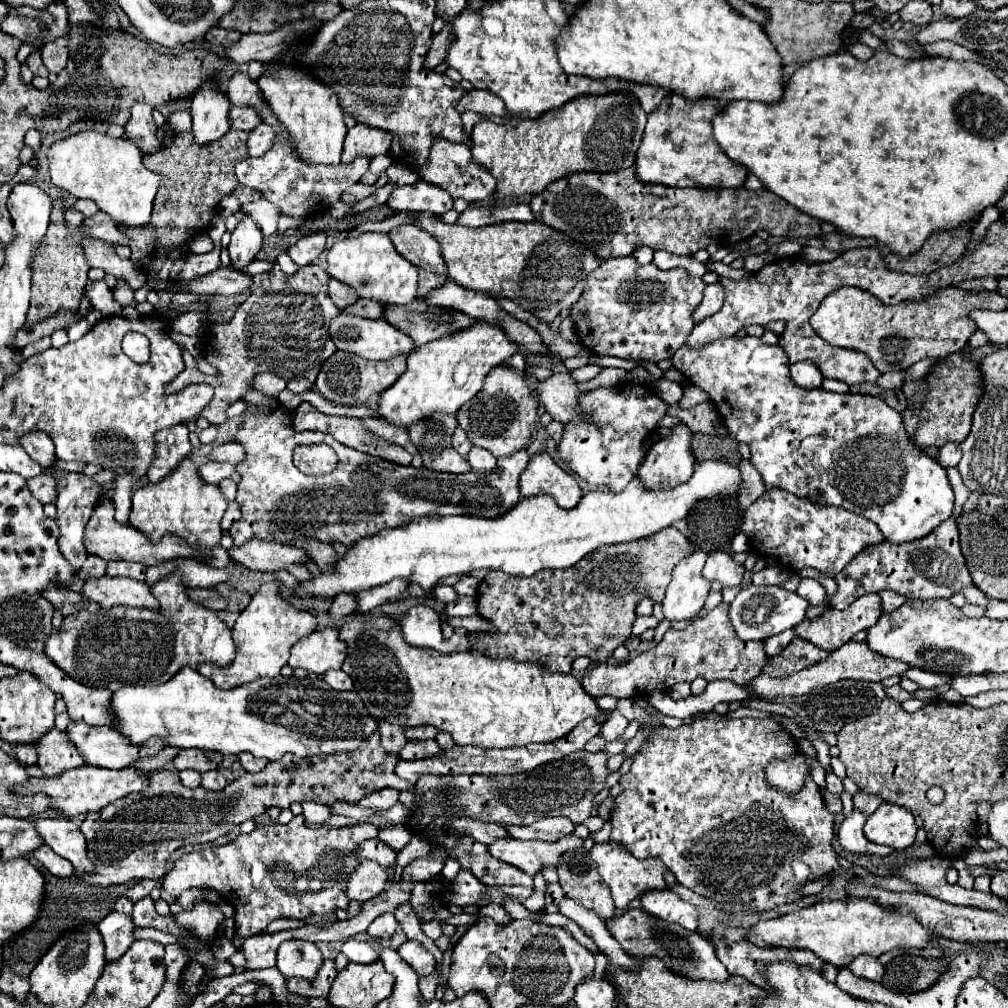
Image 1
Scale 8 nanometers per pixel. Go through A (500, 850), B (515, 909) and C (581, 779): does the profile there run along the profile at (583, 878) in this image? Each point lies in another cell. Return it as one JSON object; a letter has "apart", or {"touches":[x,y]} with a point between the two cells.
{"A":{"touches":[567,852]},"B":"apart","C":"apart"}

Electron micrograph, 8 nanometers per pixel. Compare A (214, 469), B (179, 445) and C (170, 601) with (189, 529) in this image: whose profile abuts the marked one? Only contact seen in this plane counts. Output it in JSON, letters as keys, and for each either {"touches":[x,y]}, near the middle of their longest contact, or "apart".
{"A":{"touches":[201,479]},"B":{"touches":[170,473]},"C":"apart"}

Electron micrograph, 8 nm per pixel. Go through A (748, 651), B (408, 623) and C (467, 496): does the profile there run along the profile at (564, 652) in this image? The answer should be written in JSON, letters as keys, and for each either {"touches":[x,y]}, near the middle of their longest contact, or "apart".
{"A":{"touches":[602,663]},"B":{"touches":[468,642]},"C":"apart"}

